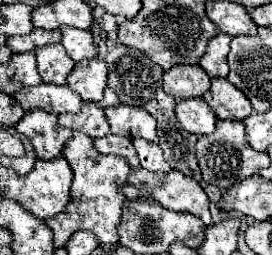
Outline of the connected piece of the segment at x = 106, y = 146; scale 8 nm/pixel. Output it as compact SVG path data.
M108 134L108 136L104 136L104 138L94 140L94 146L96 146L96 150L102 152L102 154L122 156L132 170L140 170L140 162L138 162L138 156L136 156L136 150L134 150L130 138Z

